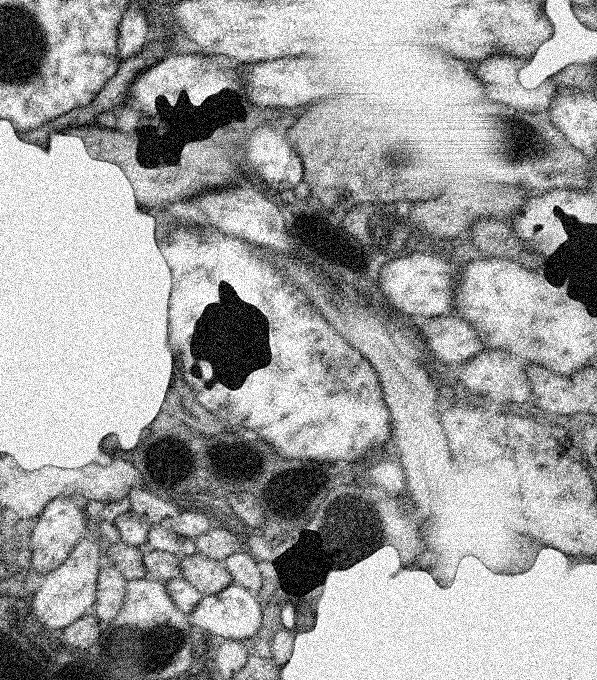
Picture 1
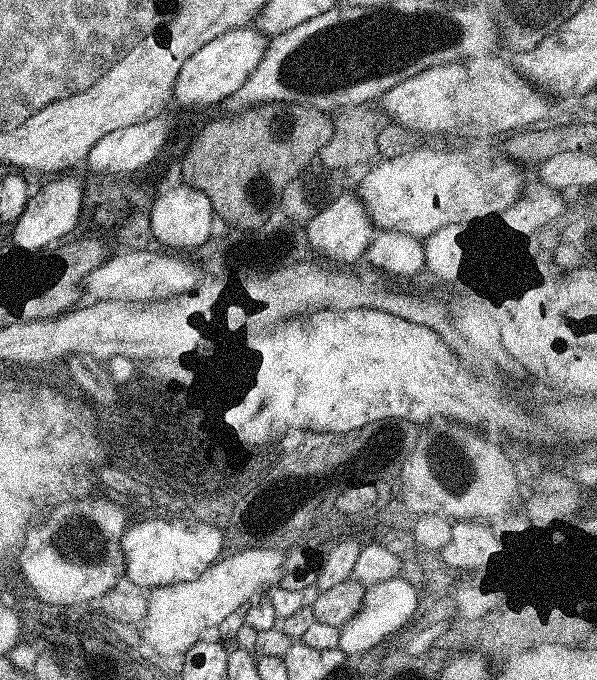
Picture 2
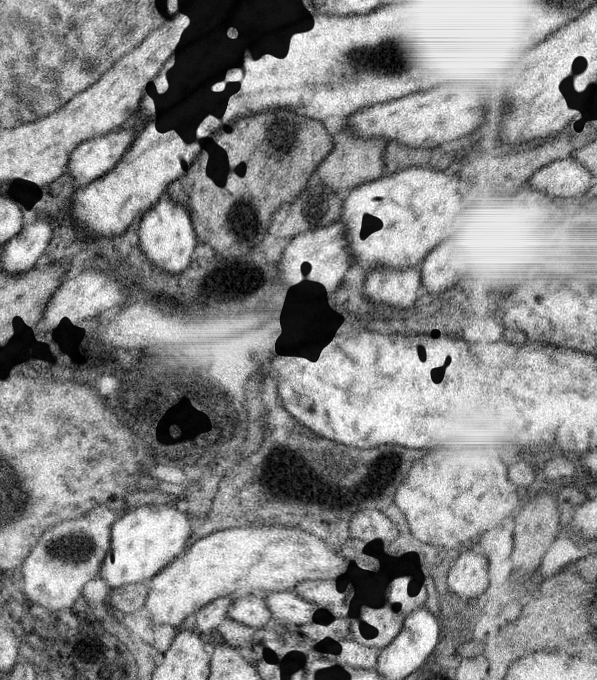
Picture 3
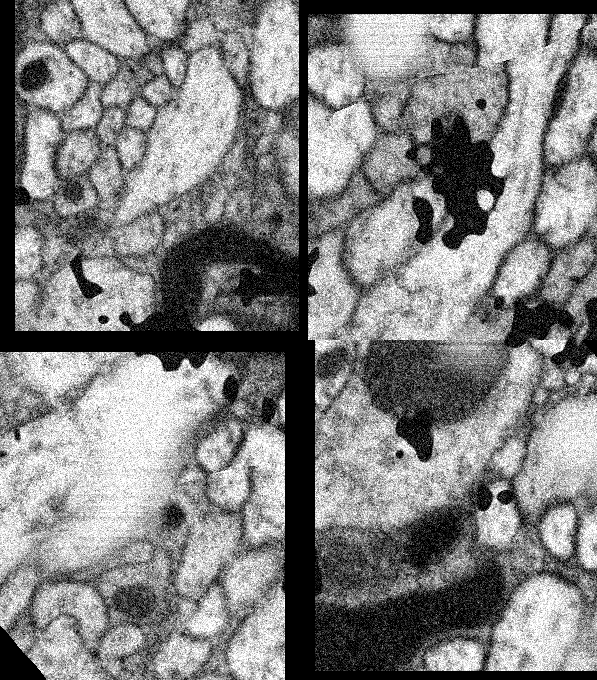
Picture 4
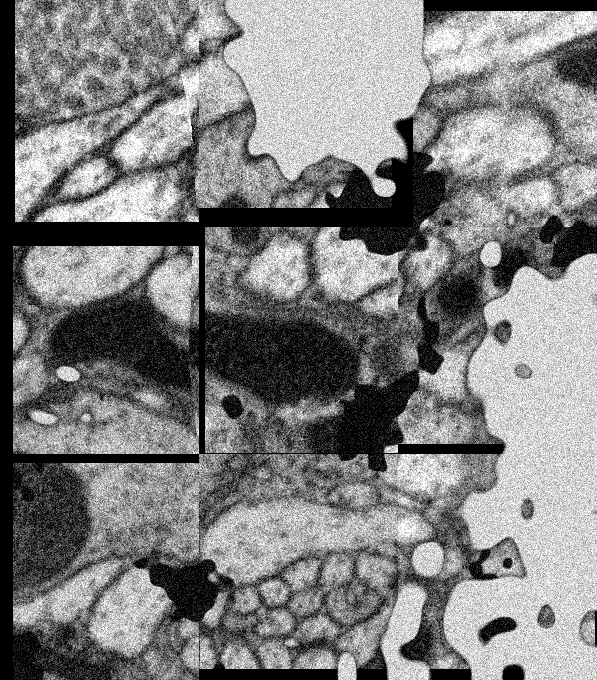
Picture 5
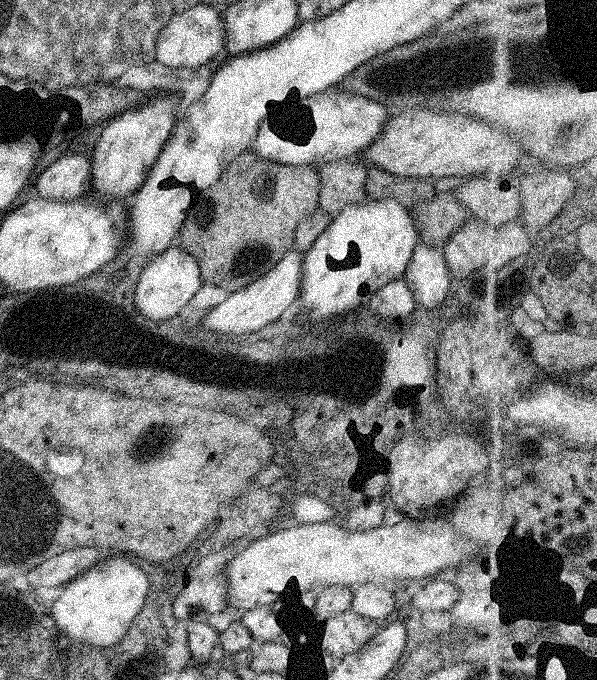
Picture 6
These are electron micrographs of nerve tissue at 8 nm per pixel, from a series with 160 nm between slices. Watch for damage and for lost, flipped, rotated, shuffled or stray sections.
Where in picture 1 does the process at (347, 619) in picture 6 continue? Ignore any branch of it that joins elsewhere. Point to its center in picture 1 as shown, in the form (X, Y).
(206, 576)

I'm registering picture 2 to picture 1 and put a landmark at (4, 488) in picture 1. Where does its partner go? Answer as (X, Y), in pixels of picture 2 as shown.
(135, 653)

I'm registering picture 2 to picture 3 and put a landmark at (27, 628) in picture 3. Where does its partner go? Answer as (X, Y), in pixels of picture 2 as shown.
(32, 633)

